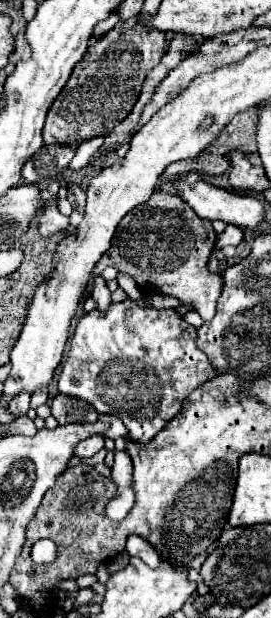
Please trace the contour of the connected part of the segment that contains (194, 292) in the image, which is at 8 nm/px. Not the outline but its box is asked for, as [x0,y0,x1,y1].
[95,190,223,320]

